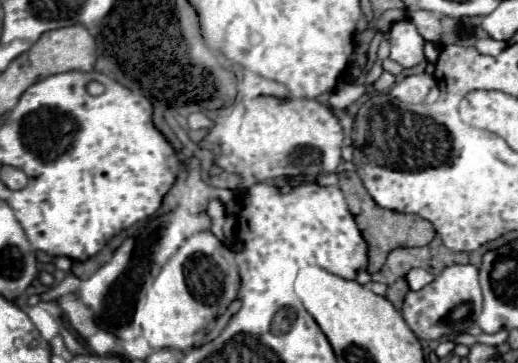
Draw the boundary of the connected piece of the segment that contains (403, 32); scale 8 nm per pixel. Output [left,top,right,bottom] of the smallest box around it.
[391,20,425,68]

